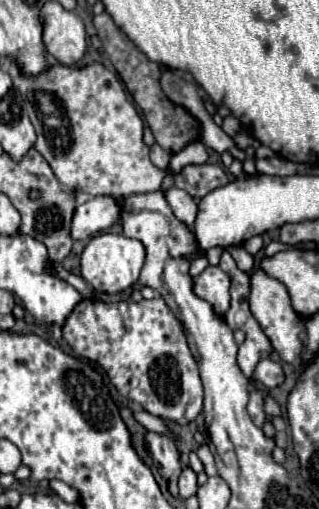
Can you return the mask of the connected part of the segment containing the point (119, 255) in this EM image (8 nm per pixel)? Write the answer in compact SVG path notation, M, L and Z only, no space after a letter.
M100 233L90 239L82 253L82 263L80 263L80 273L82 277L96 289L104 293L120 293L132 287L138 281L140 269L144 265L144 245L138 239L130 239L124 235L114 235L114 233Z

